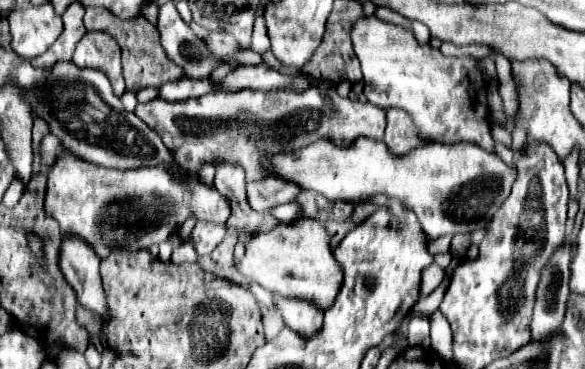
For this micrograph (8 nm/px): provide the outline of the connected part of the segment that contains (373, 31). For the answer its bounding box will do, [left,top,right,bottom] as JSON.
[352,17,494,151]

